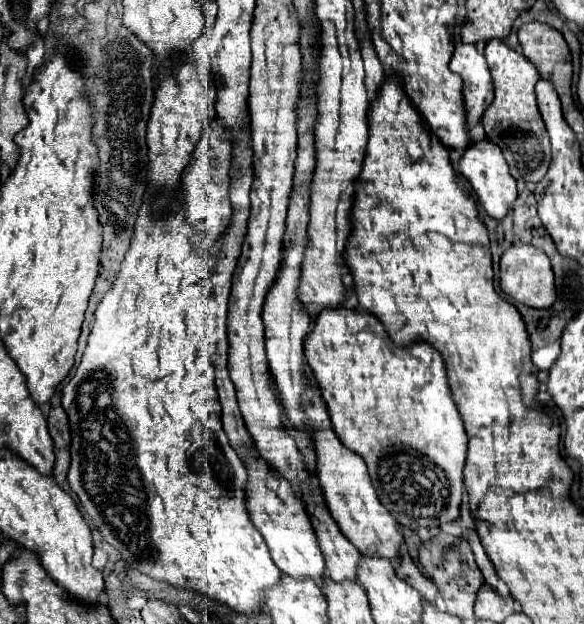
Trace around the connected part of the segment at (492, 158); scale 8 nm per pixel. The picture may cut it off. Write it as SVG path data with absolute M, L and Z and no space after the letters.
M485 137L481 141L471 139L469 149L465 149L463 157L459 159L459 173L471 183L471 187L477 193L479 203L491 217L501 219L507 215L513 201L517 199L515 181L513 181L513 177L509 177L509 167L505 165L505 157L503 157L501 149L489 137Z

